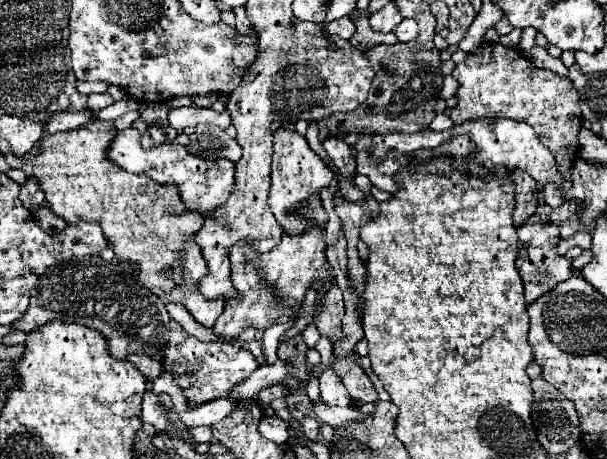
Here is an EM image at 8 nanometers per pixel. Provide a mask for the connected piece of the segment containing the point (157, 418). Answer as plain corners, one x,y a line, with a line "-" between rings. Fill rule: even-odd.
146,382
146,394
142,398
142,422
152,424
156,428
156,432
164,432
168,426
168,418
164,408
158,402
158,396
152,394
152,382

